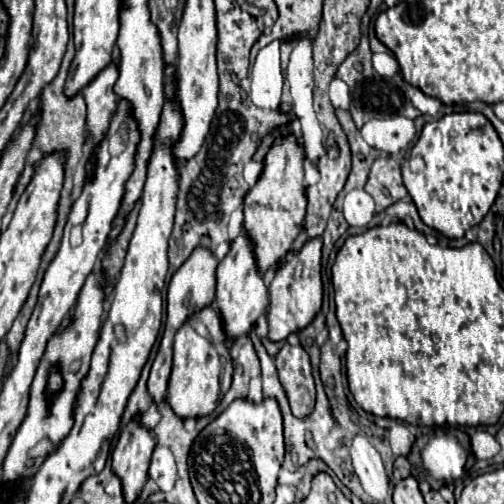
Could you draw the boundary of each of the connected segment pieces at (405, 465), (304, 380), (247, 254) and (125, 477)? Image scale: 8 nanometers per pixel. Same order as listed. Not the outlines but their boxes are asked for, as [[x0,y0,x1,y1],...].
[[394,457,410,481],[274,345,314,417],[216,231,270,341],[112,417,154,501]]

